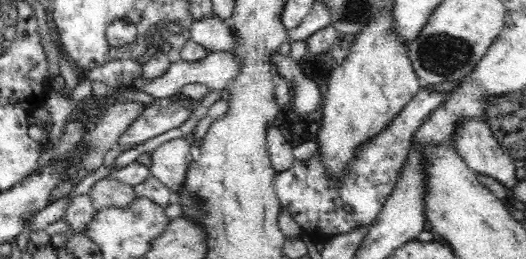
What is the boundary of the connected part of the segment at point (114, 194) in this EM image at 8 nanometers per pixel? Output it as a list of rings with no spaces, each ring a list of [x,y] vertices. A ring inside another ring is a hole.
[[[106,177],[94,183],[88,195],[96,213],[102,209],[108,209],[108,207],[124,209],[137,197],[135,190],[130,185],[112,177]]]

